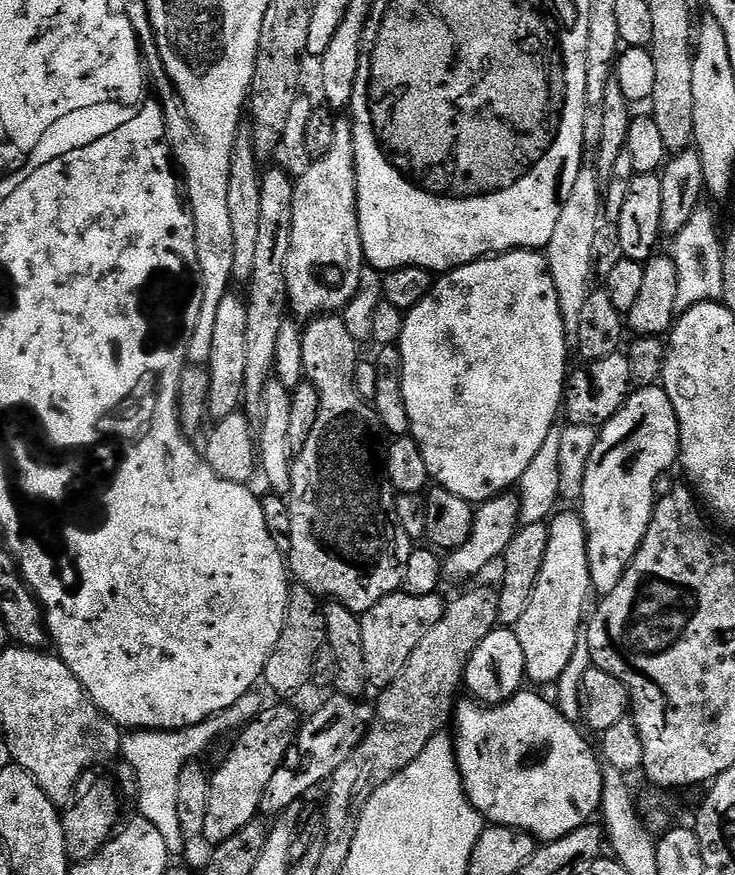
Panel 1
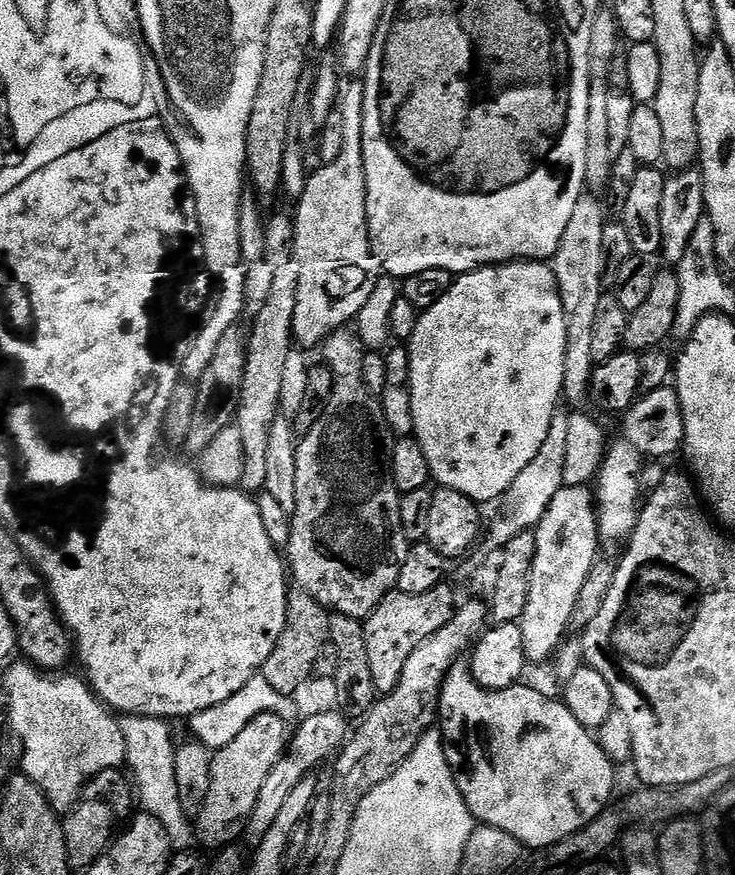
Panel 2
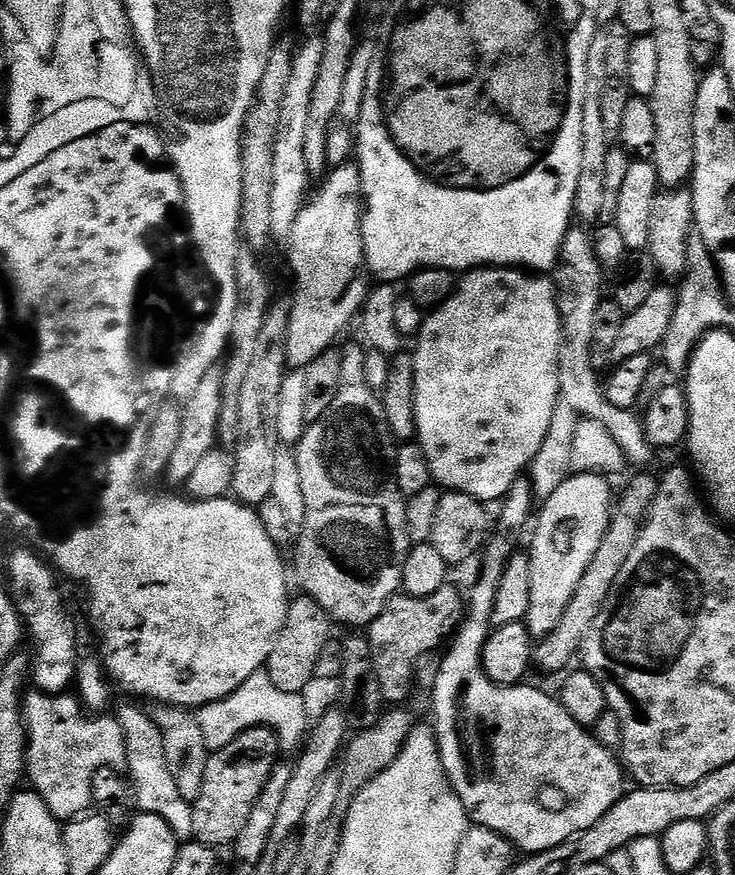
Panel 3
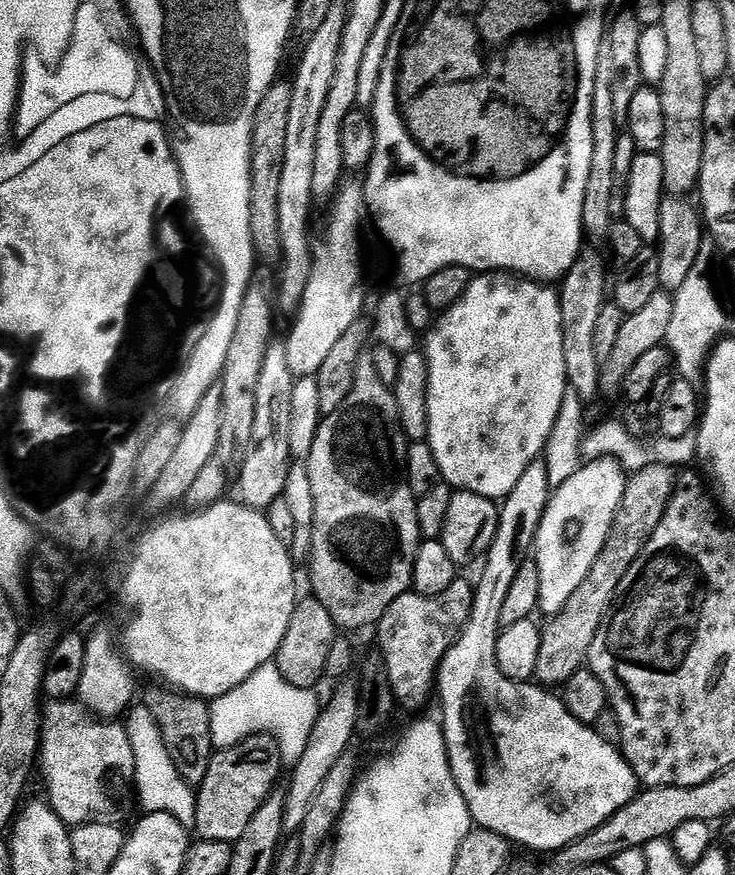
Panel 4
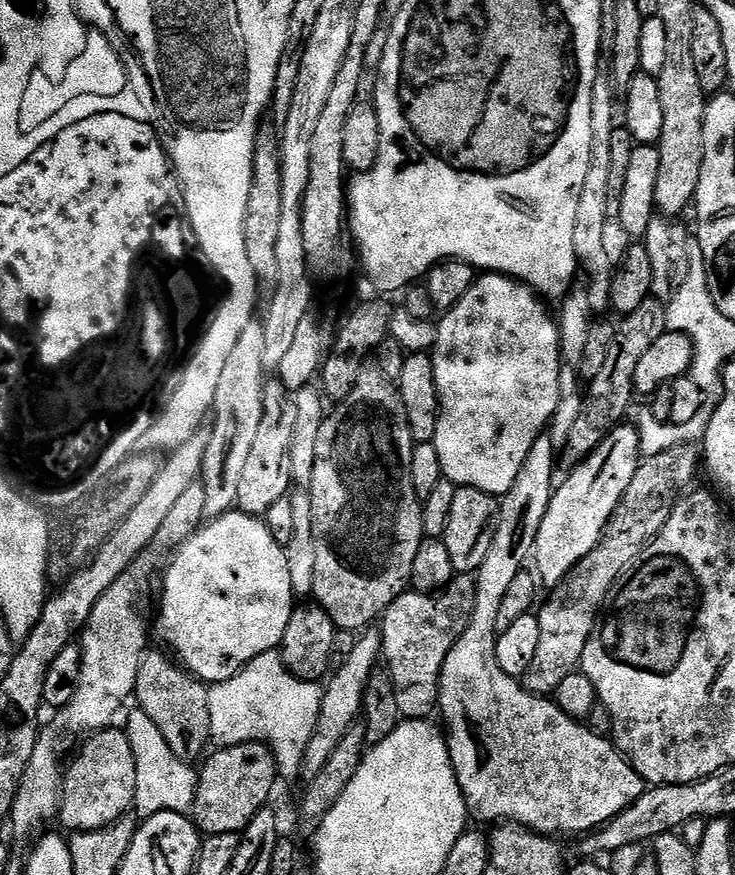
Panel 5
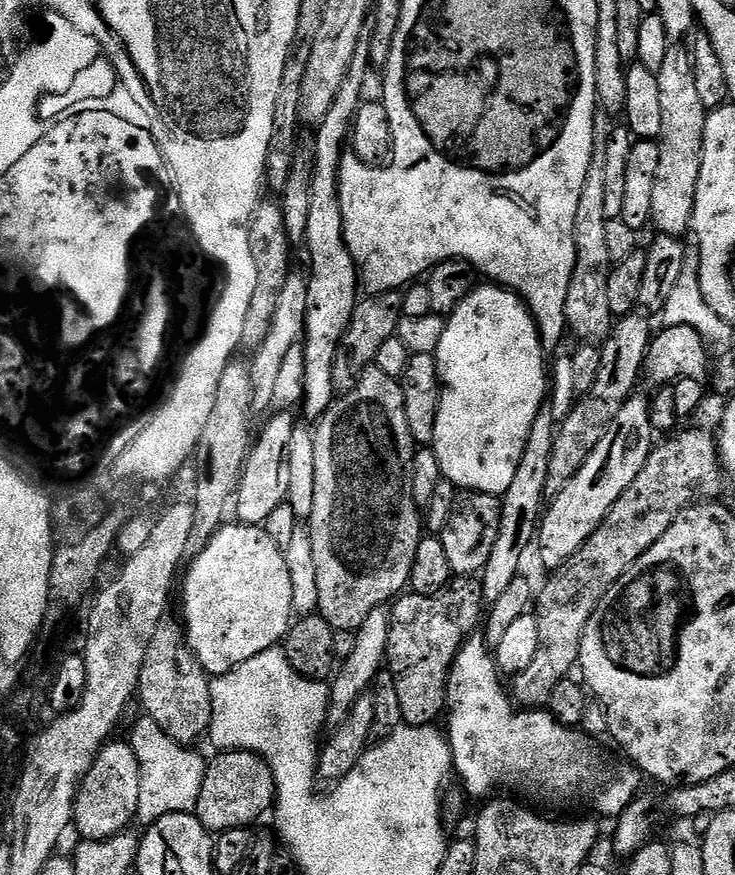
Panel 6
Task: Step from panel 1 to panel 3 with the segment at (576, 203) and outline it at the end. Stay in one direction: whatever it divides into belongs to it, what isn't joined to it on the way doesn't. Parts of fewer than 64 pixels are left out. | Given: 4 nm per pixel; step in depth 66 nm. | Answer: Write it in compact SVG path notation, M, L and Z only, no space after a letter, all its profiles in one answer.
M579 226L573 227L564 241L562 253L564 268L564 285L558 288L558 303L560 305L560 394L572 404L579 417L596 421L602 424L614 434L614 440L624 450L625 459L638 466L644 466L648 462L650 445L645 434L643 419L633 410L614 406L609 402L602 382L598 380L598 374L594 371L594 347L595 318L601 304L604 292L604 272L601 260L596 256L594 240L587 236Z

